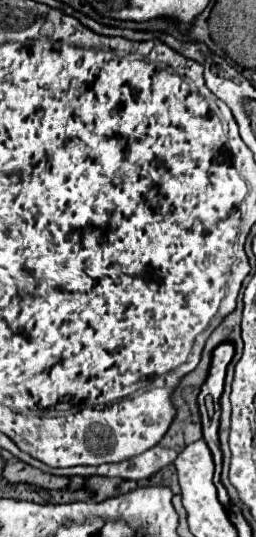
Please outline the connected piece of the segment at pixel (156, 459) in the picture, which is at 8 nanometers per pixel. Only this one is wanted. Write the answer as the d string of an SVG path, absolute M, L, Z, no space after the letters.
M153 446L151 450L143 452L141 456L129 458L125 462L119 464L101 464L101 466L73 466L71 468L71 476L73 474L81 474L81 476L93 476L93 474L103 474L103 476L121 476L125 480L143 480L153 476L155 472L159 472L161 468L165 468L167 464L175 462L177 452L171 448L161 448L161 446Z

